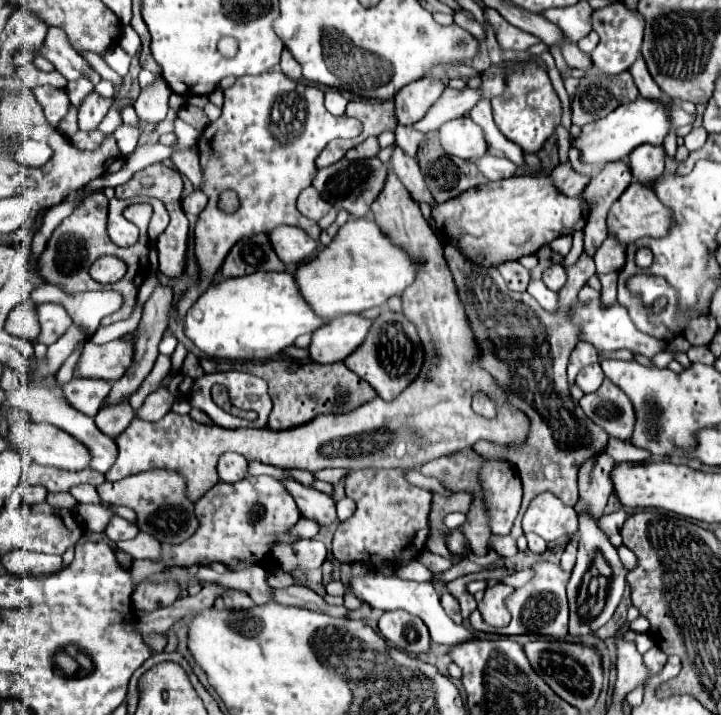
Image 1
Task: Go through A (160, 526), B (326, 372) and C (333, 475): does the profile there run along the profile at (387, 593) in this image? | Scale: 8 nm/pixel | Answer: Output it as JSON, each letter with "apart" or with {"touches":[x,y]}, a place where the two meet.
{"A":"apart","B":"apart","C":"apart"}

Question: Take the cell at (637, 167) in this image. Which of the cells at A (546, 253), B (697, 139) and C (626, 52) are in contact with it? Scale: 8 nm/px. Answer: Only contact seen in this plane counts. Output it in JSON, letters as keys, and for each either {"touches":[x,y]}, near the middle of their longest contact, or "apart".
{"A":"apart","B":"apart","C":"apart"}

